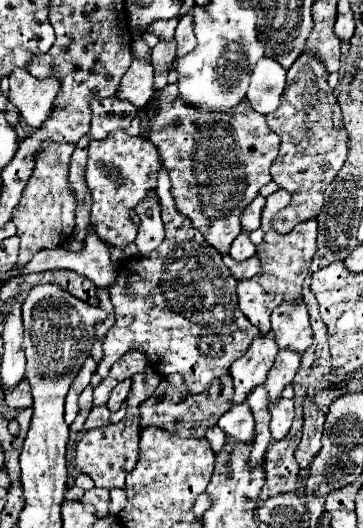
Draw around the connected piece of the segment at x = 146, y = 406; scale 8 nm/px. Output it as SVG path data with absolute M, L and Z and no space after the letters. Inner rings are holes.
M173 374L171 380L163 378L155 396L151 396L149 400L145 400L141 404L141 428L147 428L147 426L159 426L159 428L165 428L167 432L173 432L173 434L179 434L179 436L185 436L185 438L203 438L205 436L205 430L215 426L217 420L227 412L227 408L231 406L229 404L229 396L233 394L233 380L231 376L221 376L219 380L215 380L209 388L207 394L199 394L199 396L193 396L189 394L185 382L181 376Z

